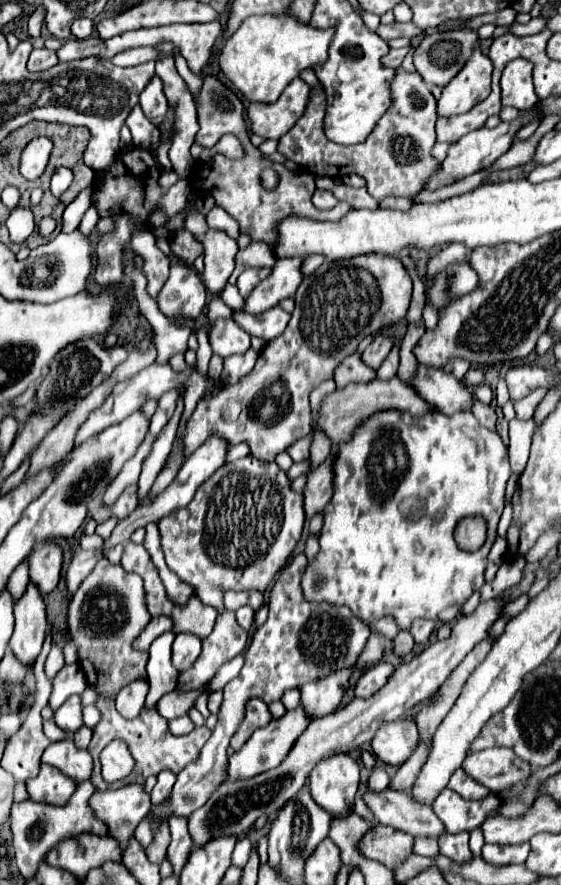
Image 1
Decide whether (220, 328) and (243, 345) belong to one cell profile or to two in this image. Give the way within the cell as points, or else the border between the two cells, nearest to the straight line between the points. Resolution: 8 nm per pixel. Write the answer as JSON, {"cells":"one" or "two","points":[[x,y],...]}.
{"cells":"one","points":[[214,340],[234,348]]}

